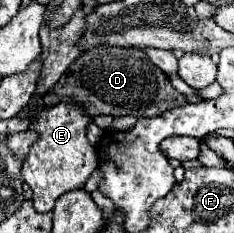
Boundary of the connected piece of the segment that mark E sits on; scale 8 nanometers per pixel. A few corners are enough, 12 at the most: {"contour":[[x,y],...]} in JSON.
{"contour":[[73,102],[35,114],[21,176],[37,212],[97,168],[91,116]]}

